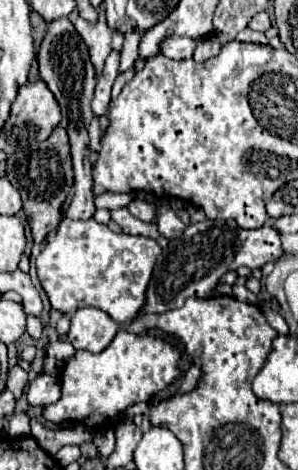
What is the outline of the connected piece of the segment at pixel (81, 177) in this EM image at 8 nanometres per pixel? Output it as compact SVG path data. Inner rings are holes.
M59 18L47 24L47 34L41 42L39 54L39 74L41 80L49 86L49 90L55 94L59 106L61 106L61 126L67 130L71 140L71 156L73 156L73 170L75 170L75 194L67 210L67 218L71 220L89 220L95 214L93 206L93 194L91 194L91 162L89 162L89 122L93 118L91 112L91 100L95 90L95 70L89 62L87 46L73 28L73 24L67 18Z

